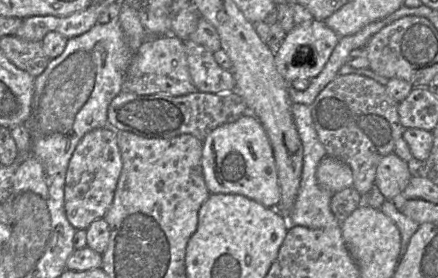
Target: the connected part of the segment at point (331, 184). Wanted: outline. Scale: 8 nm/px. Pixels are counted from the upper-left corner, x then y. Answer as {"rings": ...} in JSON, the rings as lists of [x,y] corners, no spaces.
{"rings":[[[326,156],[318,164],[316,178],[319,185],[332,195],[348,187],[353,187],[351,168],[343,161]]]}

